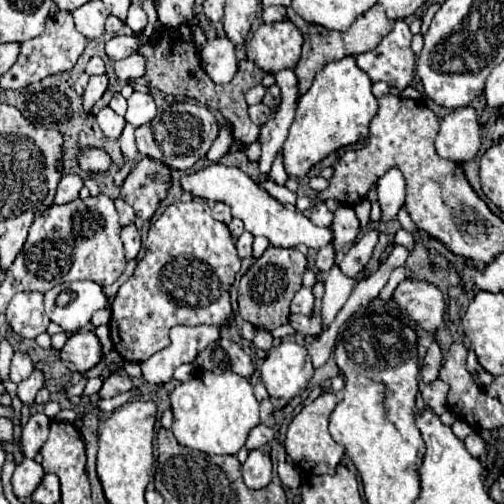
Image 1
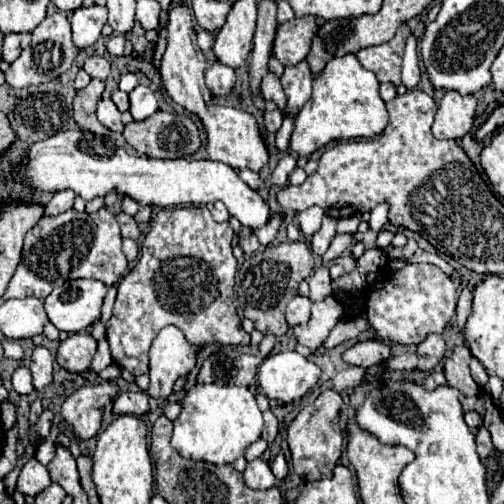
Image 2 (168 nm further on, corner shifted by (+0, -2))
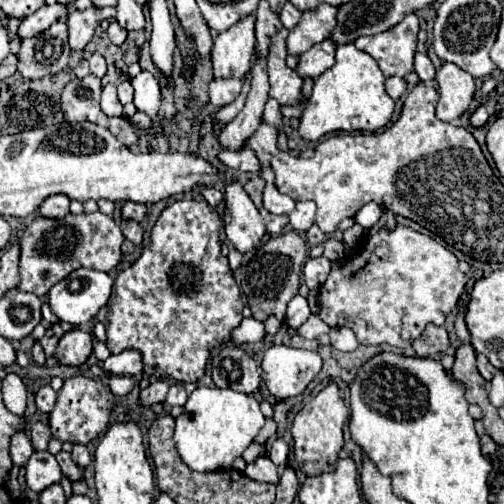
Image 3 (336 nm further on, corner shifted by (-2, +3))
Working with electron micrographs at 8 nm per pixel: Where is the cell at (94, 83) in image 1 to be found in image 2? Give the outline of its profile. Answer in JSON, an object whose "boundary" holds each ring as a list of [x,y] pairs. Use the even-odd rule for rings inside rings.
{"boundary":[[[92,79],[84,89],[80,89],[74,97],[74,121],[78,127],[98,133],[98,135],[108,135],[110,131],[96,119],[96,105],[104,93],[104,81]]]}

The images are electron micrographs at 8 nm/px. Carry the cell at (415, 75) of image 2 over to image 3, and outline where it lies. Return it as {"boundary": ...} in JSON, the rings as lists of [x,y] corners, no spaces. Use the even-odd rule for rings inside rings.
{"boundary":[[[416,54],[414,58],[414,72],[420,76],[422,82],[428,82],[428,80],[434,80],[434,64],[432,60],[426,56],[426,54]]]}

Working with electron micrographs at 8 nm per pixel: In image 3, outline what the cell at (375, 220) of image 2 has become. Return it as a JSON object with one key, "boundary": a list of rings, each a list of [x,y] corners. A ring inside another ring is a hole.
{"boundary":[[[368,202],[364,208],[360,208],[360,212],[356,214],[354,222],[360,224],[362,228],[370,230],[374,224],[378,224],[380,216],[382,216],[382,208],[376,202]]]}

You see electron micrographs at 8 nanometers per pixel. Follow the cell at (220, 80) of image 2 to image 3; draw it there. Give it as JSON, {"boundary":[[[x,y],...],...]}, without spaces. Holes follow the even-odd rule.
{"boundary":[[[228,78],[228,80],[212,80],[210,84],[210,104],[214,108],[232,104],[236,100],[236,96],[242,90],[242,80],[236,78]]]}

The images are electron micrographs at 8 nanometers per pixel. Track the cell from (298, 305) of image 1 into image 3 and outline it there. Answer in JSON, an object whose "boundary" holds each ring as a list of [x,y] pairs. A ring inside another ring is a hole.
{"boundary":[[[296,294],[290,302],[288,302],[288,310],[286,310],[286,322],[290,328],[298,328],[302,326],[310,316],[310,308],[306,298],[302,298],[300,294]]]}

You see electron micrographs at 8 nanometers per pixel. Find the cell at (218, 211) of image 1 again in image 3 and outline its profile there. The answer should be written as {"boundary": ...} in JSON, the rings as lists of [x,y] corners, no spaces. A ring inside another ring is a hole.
{"boundary":[[[200,186],[200,194],[202,194],[202,198],[204,198],[212,208],[216,208],[216,206],[224,200],[224,194],[222,194],[220,190],[216,190],[214,186]]]}

